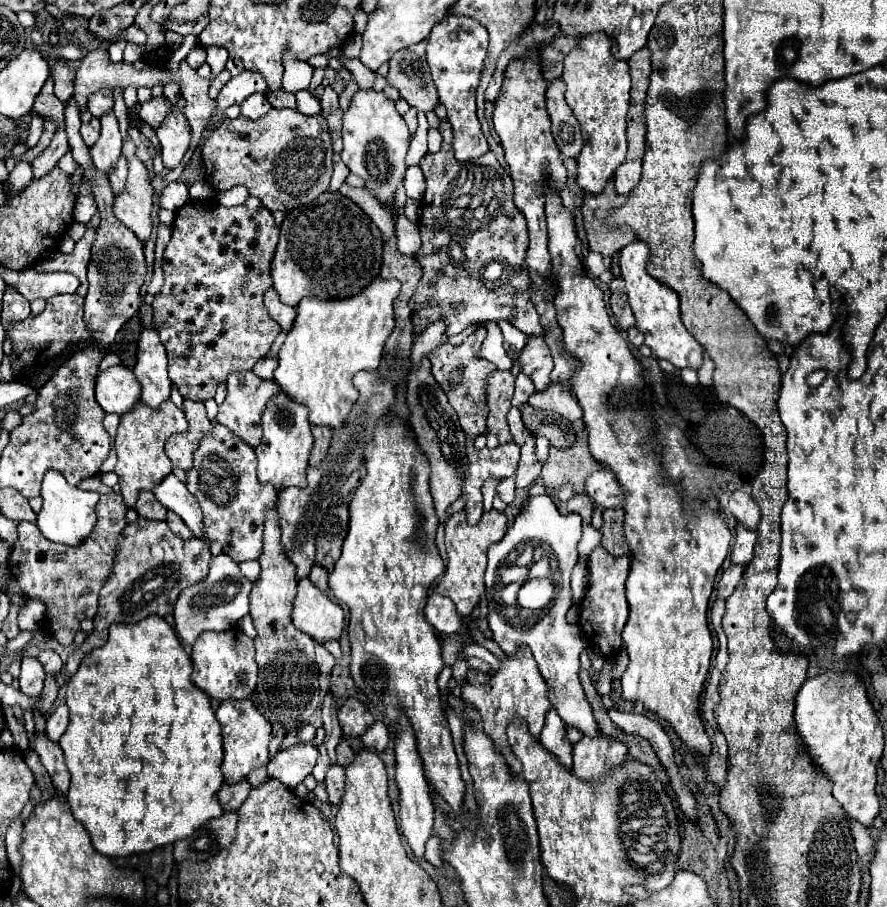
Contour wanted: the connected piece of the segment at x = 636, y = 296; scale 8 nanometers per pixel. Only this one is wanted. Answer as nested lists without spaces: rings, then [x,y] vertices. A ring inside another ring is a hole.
[[[632,241],[620,251],[620,269],[622,269],[622,279],[626,281],[628,289],[628,301],[630,307],[634,309],[636,317],[636,327],[644,333],[646,345],[652,349],[652,355],[657,359],[666,359],[678,369],[694,369],[698,371],[704,361],[704,349],[700,343],[690,335],[690,331],[684,327],[680,319],[680,305],[678,305],[678,295],[666,287],[664,283],[656,281],[652,275],[646,271],[646,261],[648,261],[648,245],[642,241]]]

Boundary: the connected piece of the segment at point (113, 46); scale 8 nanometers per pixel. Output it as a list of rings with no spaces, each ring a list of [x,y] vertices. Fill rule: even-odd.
[[[116,39],[116,41],[112,41],[110,43],[110,47],[108,47],[108,53],[110,53],[110,59],[112,61],[120,61],[122,59],[122,55],[124,55],[124,47],[126,47],[126,39]]]

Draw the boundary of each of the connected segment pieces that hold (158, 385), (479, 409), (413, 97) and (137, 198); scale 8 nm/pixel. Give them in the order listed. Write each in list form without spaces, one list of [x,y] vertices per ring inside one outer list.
[[[144,327],[138,341],[134,375],[142,385],[140,399],[154,409],[158,409],[160,403],[170,397],[172,381],[168,377],[166,363],[168,363],[166,347],[162,345],[158,331],[154,327]]]
[[[478,329],[474,335],[470,335],[464,343],[452,345],[444,343],[440,345],[428,359],[432,363],[432,375],[440,383],[440,387],[446,391],[450,405],[458,413],[460,427],[466,431],[468,437],[476,437],[486,431],[486,389],[484,389],[484,379],[488,373],[492,373],[496,367],[480,357],[480,345],[484,341],[486,329]]]
[[[426,39],[408,49],[396,51],[388,65],[390,71],[386,79],[400,91],[400,97],[418,111],[432,111],[438,103],[438,95],[426,65]]]
[[[132,157],[128,161],[126,187],[114,199],[114,215],[130,231],[134,231],[140,241],[144,241],[152,231],[152,219],[150,219],[152,197],[154,191],[148,181],[148,169],[138,157]]]

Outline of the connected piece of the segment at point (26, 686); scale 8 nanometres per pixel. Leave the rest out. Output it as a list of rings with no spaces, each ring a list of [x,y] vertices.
[[[22,657],[20,667],[20,691],[24,695],[40,695],[44,685],[44,669],[36,657]]]

